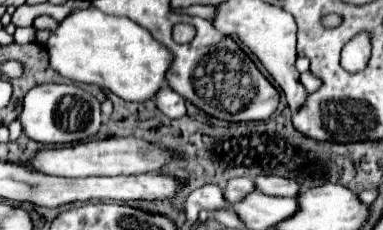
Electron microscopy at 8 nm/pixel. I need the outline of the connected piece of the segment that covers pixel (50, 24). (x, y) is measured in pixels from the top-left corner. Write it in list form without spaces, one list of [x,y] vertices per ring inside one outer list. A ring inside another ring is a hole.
[[[38,16],[38,18],[34,20],[34,26],[36,26],[38,30],[48,30],[48,32],[54,32],[54,30],[60,26],[60,22],[58,22],[58,20],[54,20],[52,16]]]

